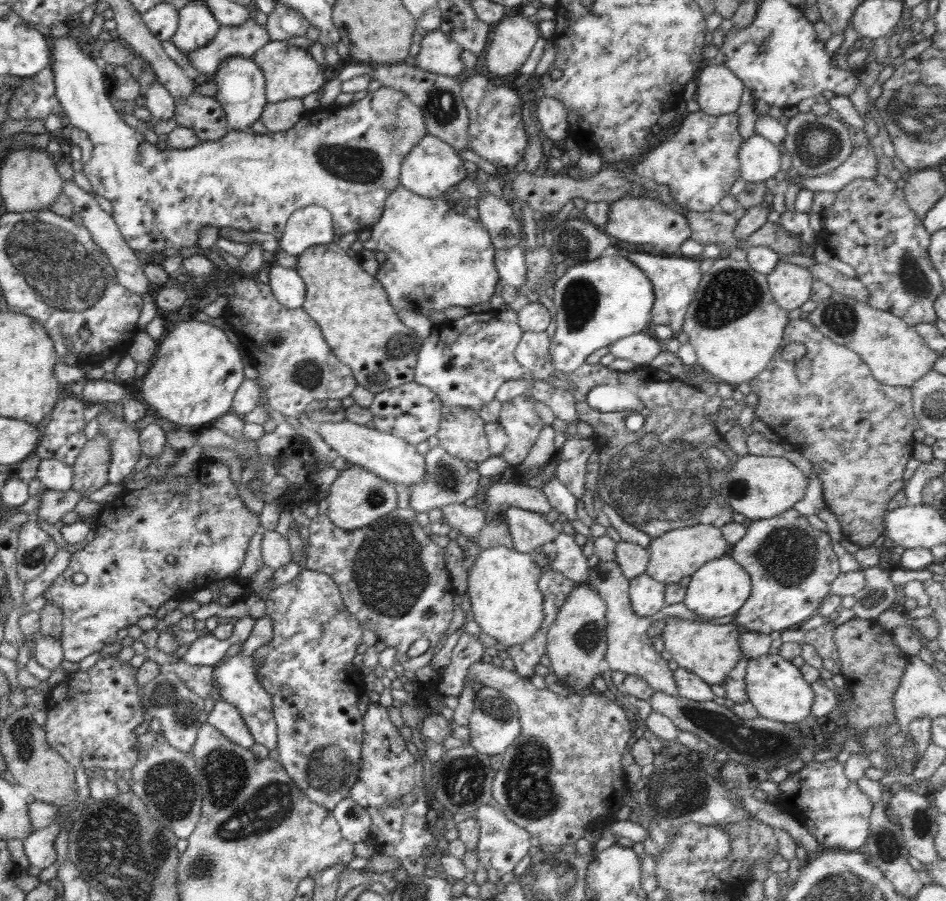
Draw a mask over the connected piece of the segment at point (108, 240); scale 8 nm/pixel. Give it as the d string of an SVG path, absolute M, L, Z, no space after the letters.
M74 181L63 182L62 192L70 198L72 205L74 206L74 213L78 214L82 219L82 225L84 225L94 240L94 243L100 247L100 249L106 254L108 263L116 269L117 281L125 286L130 292L136 293L143 298L144 294L154 293L154 285L144 276L142 259L134 254L128 244L122 239L119 232L118 225L112 219L111 214L107 214L102 210L99 204L96 202L88 192L85 192L77 186Z

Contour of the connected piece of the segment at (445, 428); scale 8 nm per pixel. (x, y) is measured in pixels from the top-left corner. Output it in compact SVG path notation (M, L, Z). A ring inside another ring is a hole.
M442 405L440 426L435 435L448 455L464 462L481 463L492 456L484 432L485 424L479 411Z

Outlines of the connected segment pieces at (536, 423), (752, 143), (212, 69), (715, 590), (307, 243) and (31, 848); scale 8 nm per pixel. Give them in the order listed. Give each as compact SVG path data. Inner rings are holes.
M524 395L502 402L497 422L506 432L509 443L499 458L512 467L512 471L528 456L541 429L546 426L534 409L536 400Z
M758 134L743 140L738 156L746 183L766 182L781 170L779 147Z
M250 18L238 26L221 25L208 44L185 55L194 69L212 78L225 58L236 55L253 58L270 41L265 26Z
M728 555L709 560L690 577L683 603L696 614L706 618L720 618L737 614L751 593L751 578L735 560Z
M309 205L295 211L287 220L279 249L298 257L304 250L333 242L335 231L331 213L319 205Z
M52 823L32 831L32 834L23 840L24 854L27 856L30 866L43 870L54 864L56 860L54 840L59 834L59 829L58 823Z

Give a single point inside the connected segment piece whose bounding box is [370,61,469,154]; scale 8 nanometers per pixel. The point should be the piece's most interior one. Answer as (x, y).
(445, 115)

